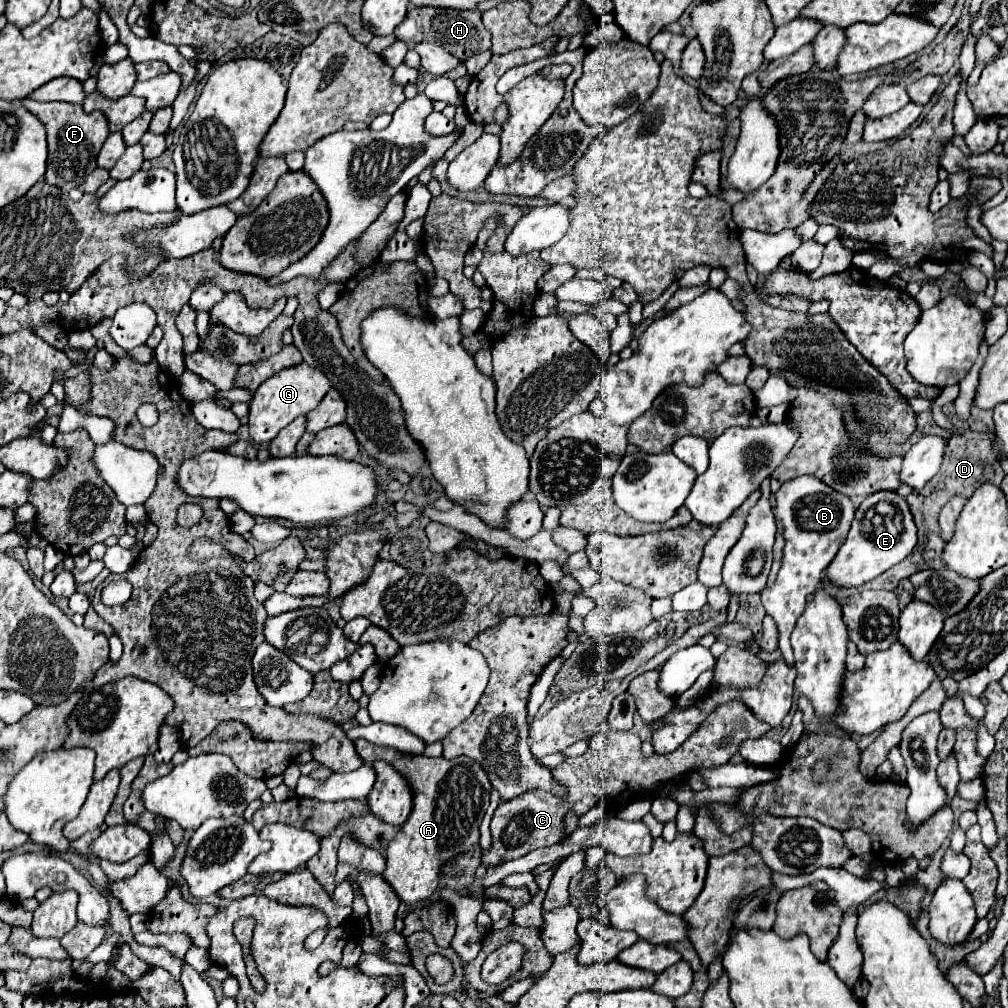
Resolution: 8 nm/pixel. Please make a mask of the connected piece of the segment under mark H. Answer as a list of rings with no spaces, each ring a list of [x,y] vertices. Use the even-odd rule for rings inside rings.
[[[414,8],[406,14],[404,22],[394,30],[394,36],[406,44],[432,42],[446,48],[460,62],[466,62],[470,56],[490,50],[490,32],[482,24],[482,14],[474,10],[450,10],[450,8]]]

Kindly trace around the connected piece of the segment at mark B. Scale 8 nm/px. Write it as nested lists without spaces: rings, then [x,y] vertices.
[[[800,476],[796,480],[784,482],[780,490],[776,492],[776,510],[774,514],[784,524],[784,550],[782,550],[782,564],[776,574],[776,580],[772,586],[766,586],[760,592],[764,612],[774,618],[778,630],[780,630],[780,654],[782,660],[792,666],[794,654],[790,648],[790,632],[796,626],[796,620],[804,612],[806,598],[820,586],[822,572],[828,568],[828,564],[834,560],[836,552],[846,540],[846,534],[850,530],[850,524],[854,520],[856,506],[852,500],[832,488],[828,488],[824,482],[812,478],[812,476]]]

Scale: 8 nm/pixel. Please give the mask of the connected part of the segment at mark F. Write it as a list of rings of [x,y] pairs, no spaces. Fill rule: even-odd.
[[[24,98],[22,104],[44,122],[48,132],[48,170],[46,182],[68,192],[70,188],[82,186],[86,176],[96,168],[96,156],[108,138],[108,120],[100,112],[92,116],[84,114],[82,104],[64,104],[64,102],[36,102]]]

